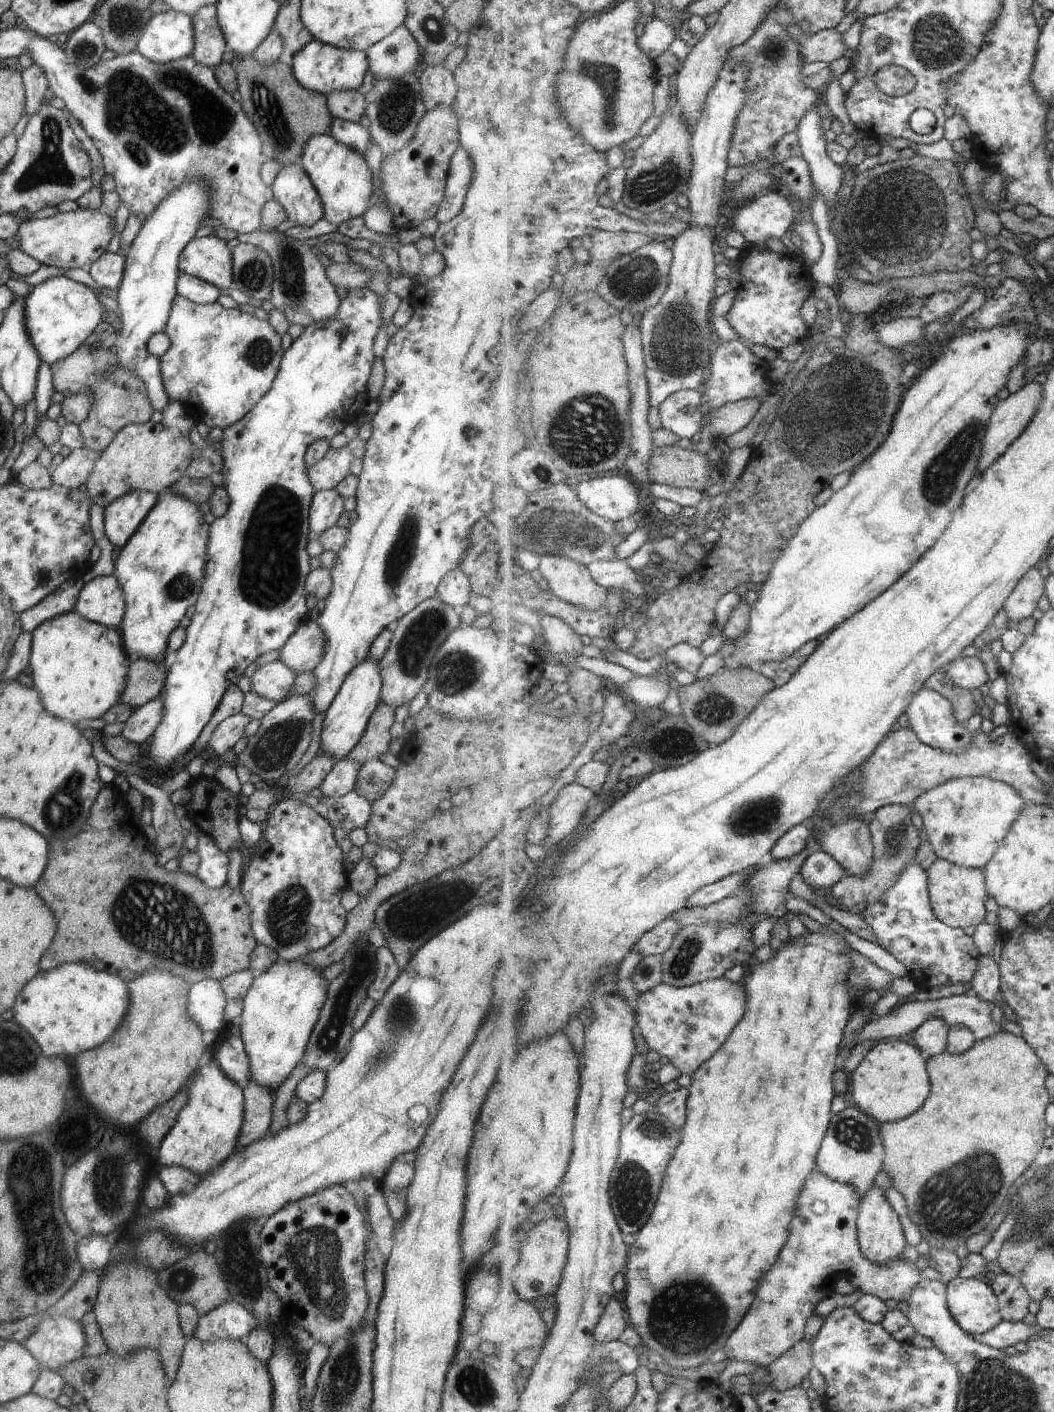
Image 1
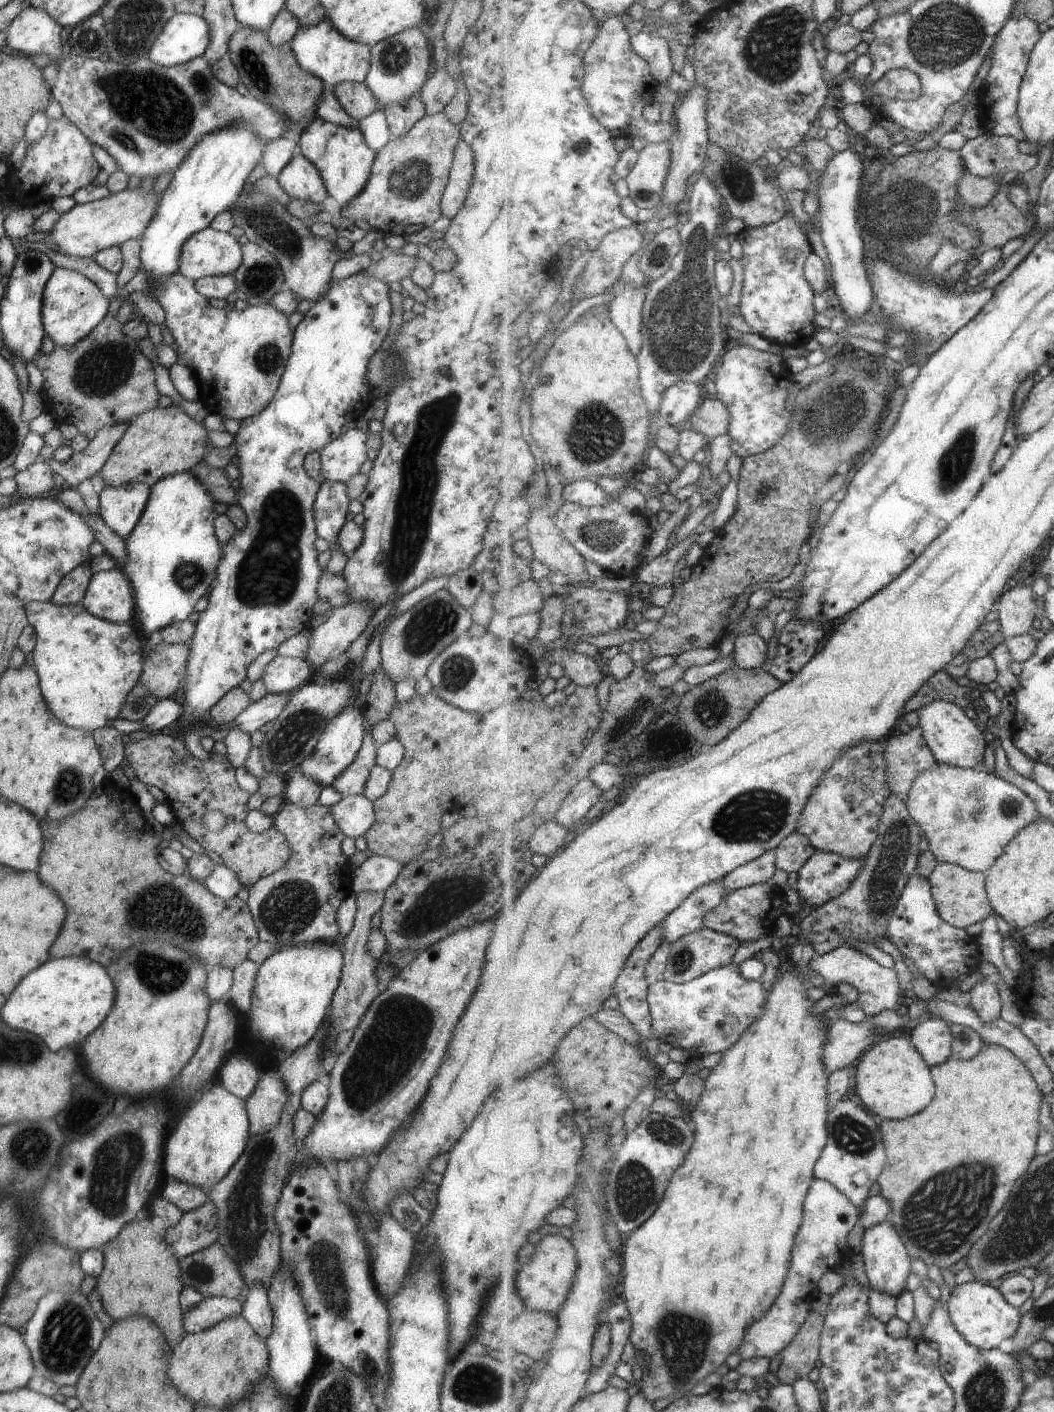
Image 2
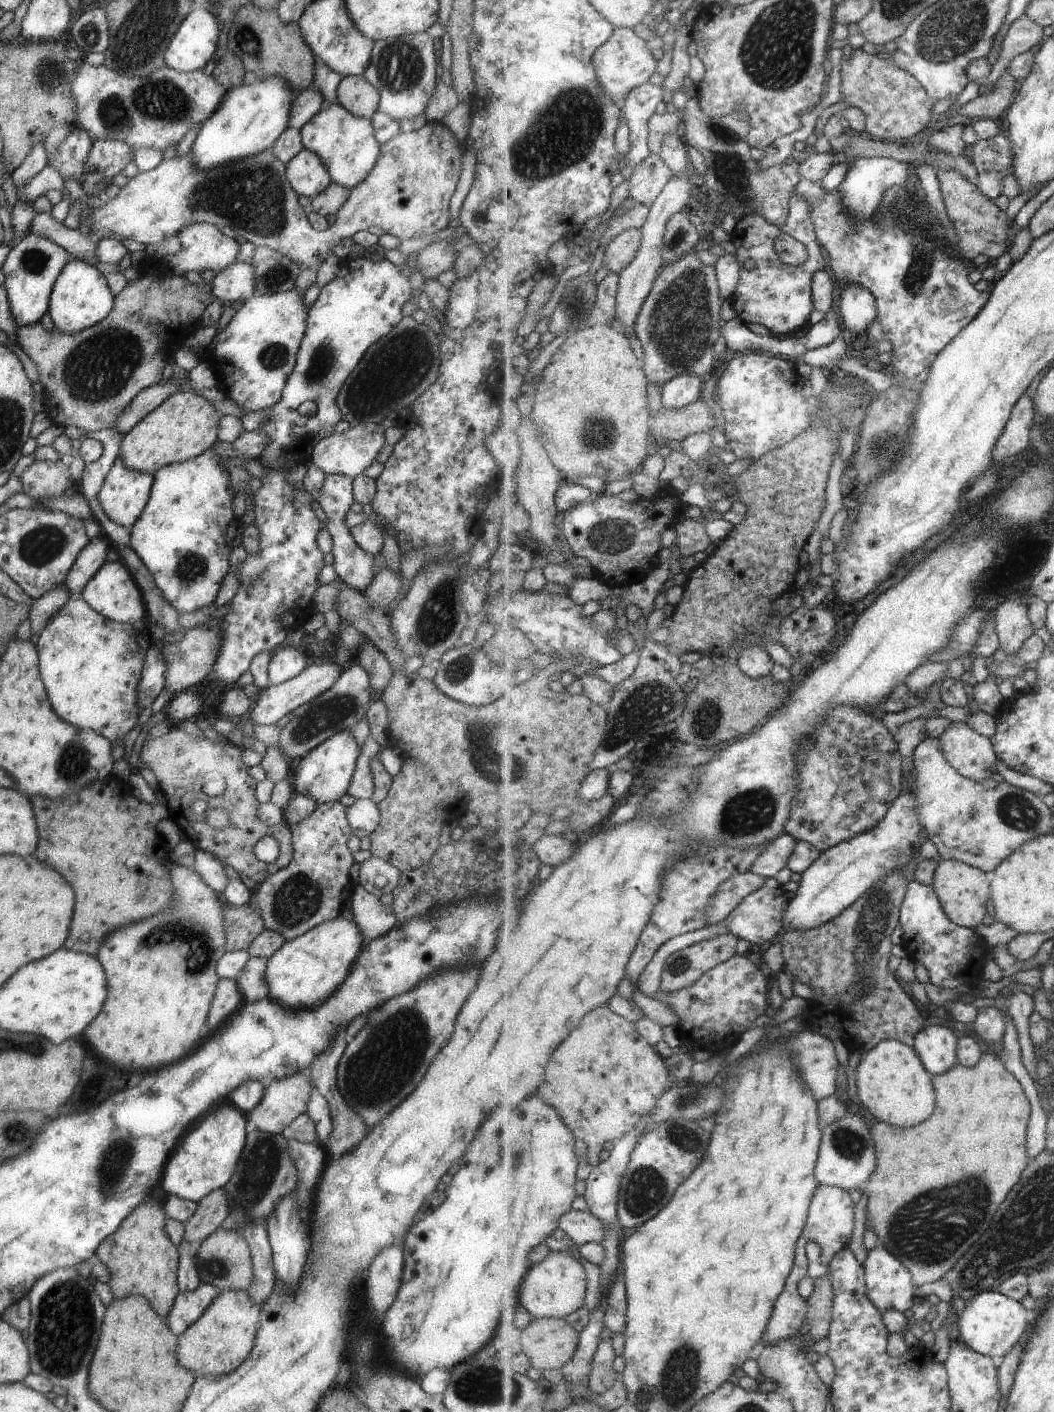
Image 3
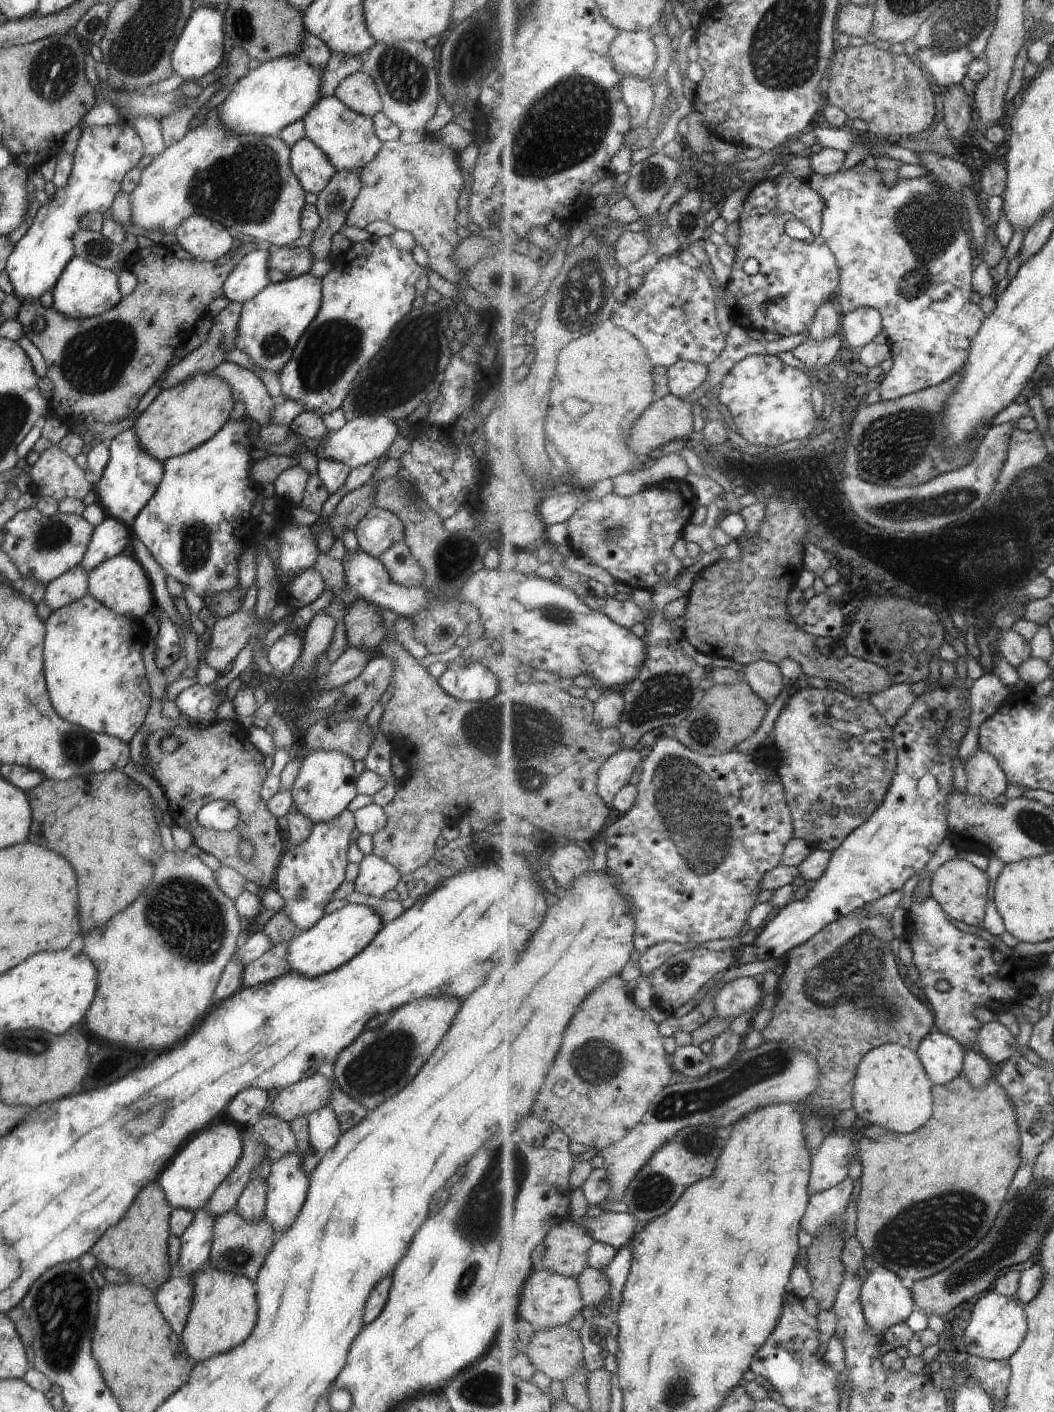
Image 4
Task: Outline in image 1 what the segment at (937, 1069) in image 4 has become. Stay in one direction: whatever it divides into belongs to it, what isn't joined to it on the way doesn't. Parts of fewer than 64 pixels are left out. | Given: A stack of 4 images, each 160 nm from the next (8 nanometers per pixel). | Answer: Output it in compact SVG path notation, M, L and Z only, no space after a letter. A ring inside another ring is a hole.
M931 1019L914 1031L913 1044L924 1050L925 1058L943 1054L948 1050L950 1027L943 1019Z

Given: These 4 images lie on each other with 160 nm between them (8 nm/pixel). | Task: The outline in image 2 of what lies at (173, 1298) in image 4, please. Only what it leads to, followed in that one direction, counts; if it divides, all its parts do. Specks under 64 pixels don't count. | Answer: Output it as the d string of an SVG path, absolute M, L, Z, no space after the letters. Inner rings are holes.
M213 1296L203 1297L188 1313L182 1315L184 1333L198 1333L228 1317L241 1315L242 1304L236 1299Z

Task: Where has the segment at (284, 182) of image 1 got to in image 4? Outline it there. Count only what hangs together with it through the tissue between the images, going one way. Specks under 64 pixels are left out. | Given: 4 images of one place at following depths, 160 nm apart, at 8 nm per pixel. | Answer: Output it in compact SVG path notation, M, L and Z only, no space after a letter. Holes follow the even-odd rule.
M308 138L290 146L289 168L304 192L317 194L336 171L322 150Z

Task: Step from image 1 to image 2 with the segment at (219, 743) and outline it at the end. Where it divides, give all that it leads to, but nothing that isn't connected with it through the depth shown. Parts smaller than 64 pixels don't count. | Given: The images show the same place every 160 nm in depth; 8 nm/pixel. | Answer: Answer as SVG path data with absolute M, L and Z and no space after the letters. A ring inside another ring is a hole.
M292 692L265 693L259 700L249 703L232 721L233 727L252 733L273 720L288 702Z

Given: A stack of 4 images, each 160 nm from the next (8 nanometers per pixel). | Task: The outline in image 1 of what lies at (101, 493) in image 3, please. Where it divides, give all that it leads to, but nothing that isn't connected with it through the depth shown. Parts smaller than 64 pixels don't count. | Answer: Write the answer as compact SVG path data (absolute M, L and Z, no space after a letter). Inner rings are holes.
M136 490L129 491L106 504L102 513L103 528L110 544L121 548L156 500L156 494Z

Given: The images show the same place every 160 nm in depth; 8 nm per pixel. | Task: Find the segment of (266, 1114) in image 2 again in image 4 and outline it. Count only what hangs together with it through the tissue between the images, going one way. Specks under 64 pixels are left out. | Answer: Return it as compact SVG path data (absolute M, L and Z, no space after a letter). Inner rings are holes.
M315 1072L307 1078L278 1089L263 1112L289 1122L299 1115L309 1116L314 1110L327 1105L330 1094L330 1080Z

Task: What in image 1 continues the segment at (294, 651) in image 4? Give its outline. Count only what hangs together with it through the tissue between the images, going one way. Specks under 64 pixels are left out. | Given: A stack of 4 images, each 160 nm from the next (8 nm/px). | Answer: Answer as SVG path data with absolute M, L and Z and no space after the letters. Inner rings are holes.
M278 658L256 668L250 676L251 690L259 696L277 702L288 696L296 676L296 672Z

